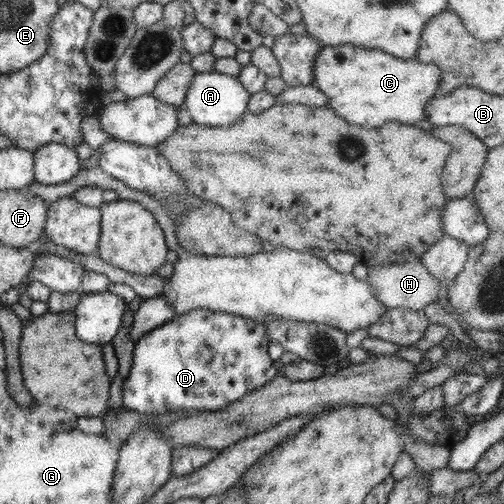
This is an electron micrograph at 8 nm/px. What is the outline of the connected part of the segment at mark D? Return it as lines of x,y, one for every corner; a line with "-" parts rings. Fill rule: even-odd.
205,308
176,315
135,343
133,363
121,386
123,407
149,416
170,411
223,410
277,375
267,351
271,341
262,323
243,316
-
204,346
213,350
210,361
198,357

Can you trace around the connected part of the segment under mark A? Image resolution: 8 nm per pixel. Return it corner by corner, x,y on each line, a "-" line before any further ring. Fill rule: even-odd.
214,70
196,73
190,81
185,94
186,108
193,122
205,127
223,127
234,124
244,114
248,113
250,94
244,85
233,76

